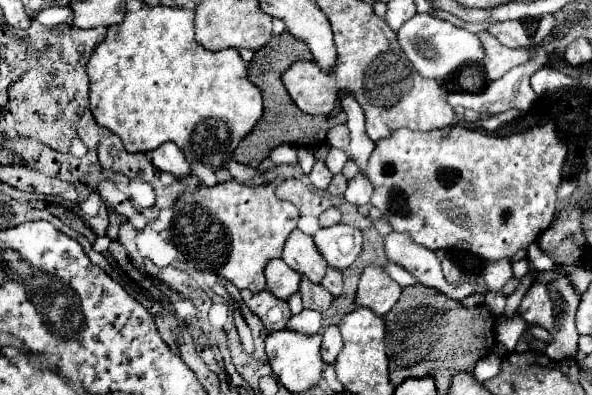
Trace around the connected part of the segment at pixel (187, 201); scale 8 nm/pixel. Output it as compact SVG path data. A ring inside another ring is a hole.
M231 180L185 192L173 204L171 242L193 268L223 276L239 290L263 290L263 266L271 258L281 258L283 244L299 220L299 210L291 202L279 200L273 188L273 184L245 186Z

